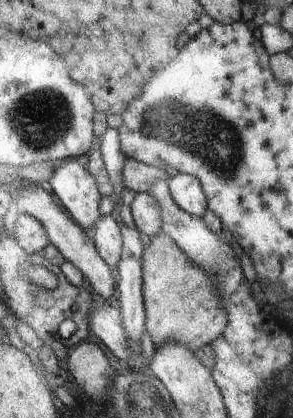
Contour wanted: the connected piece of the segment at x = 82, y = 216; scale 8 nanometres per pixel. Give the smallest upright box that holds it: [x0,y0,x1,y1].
[49,160,103,229]

